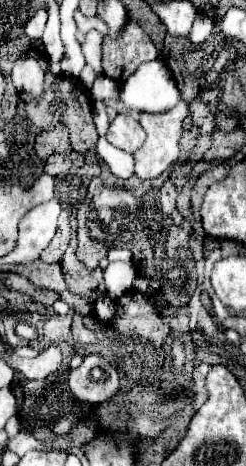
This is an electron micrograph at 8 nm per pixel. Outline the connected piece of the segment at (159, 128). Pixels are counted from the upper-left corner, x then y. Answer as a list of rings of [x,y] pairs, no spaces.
[[[180,101],[172,111],[160,113],[160,115],[140,115],[140,125],[146,129],[148,137],[146,143],[134,153],[134,165],[136,165],[136,175],[140,179],[154,179],[162,175],[168,167],[172,167],[178,157],[180,157],[180,133],[182,133],[182,119],[188,117],[188,105]]]

